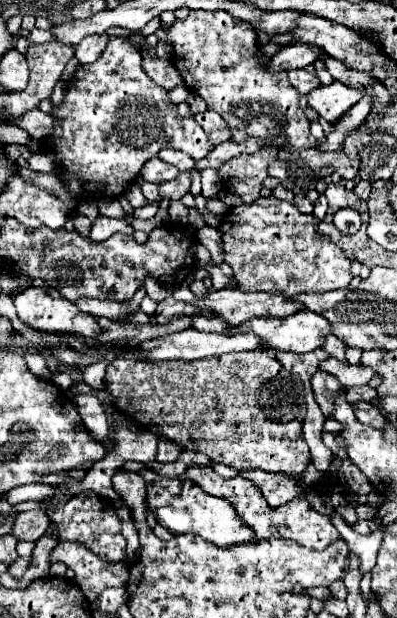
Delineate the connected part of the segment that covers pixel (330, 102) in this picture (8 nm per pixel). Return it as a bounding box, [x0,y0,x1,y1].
[307,81,361,123]

